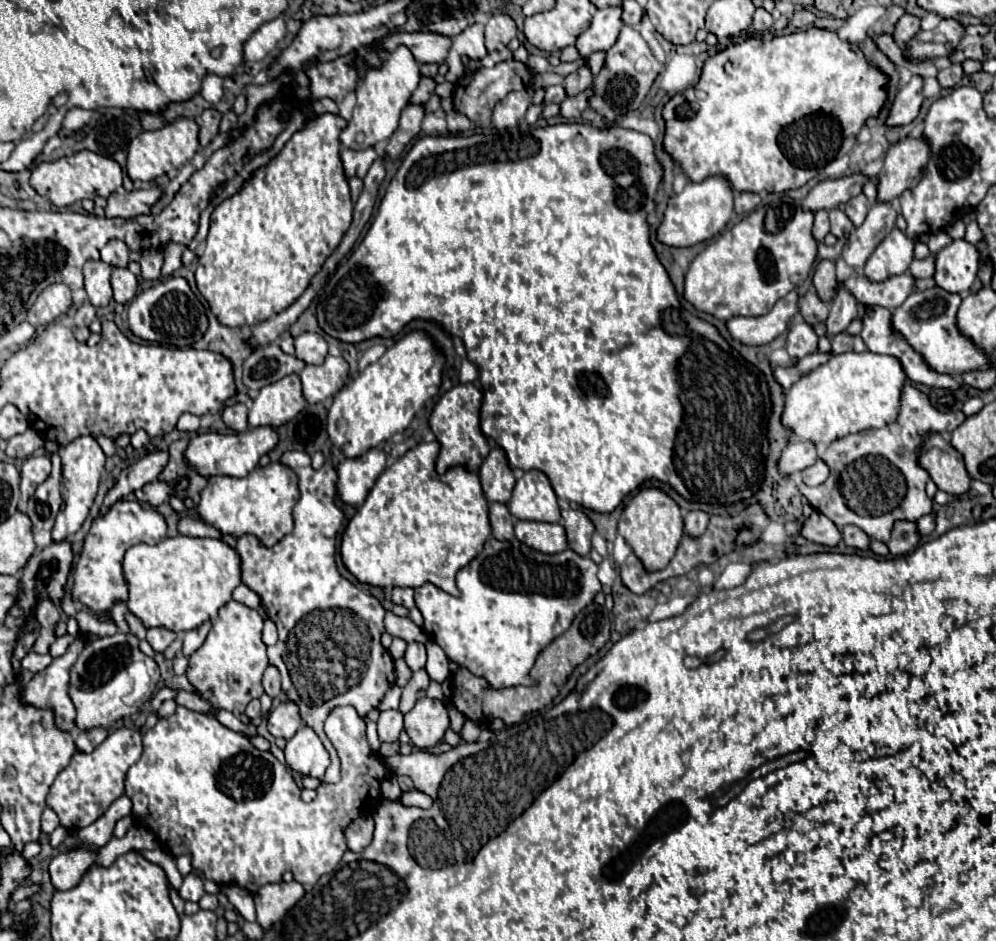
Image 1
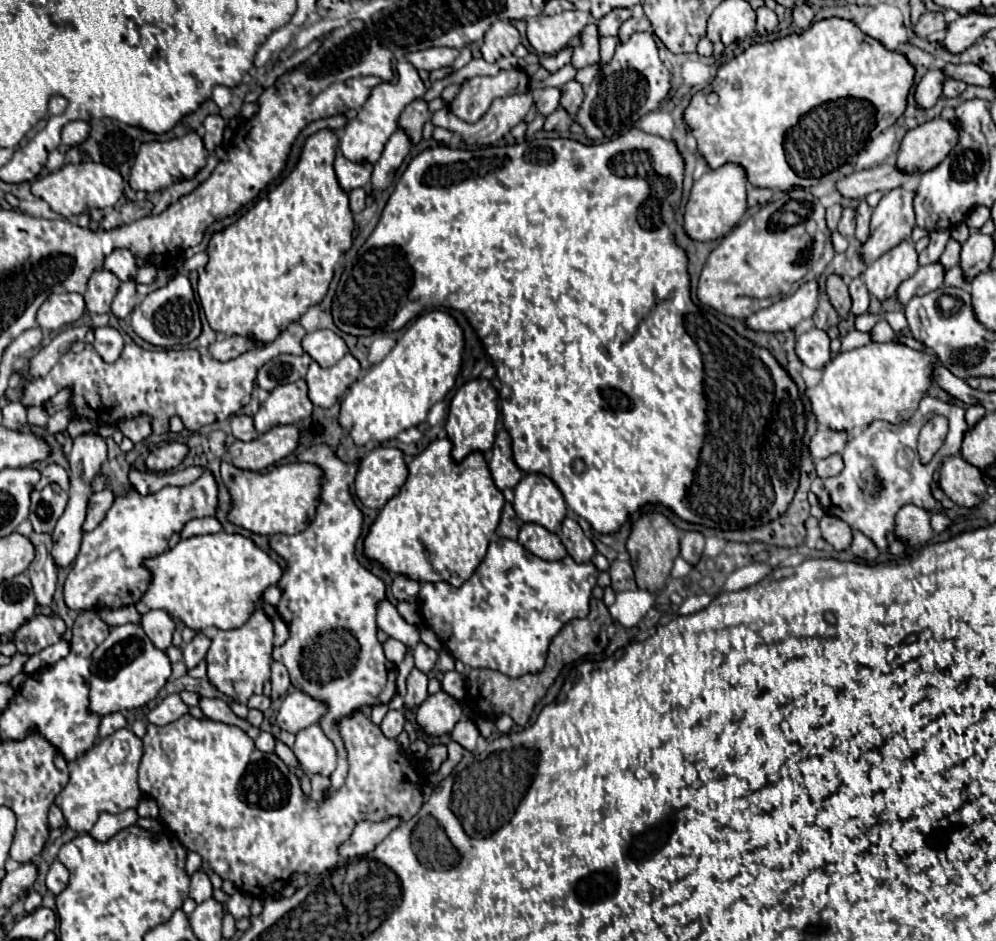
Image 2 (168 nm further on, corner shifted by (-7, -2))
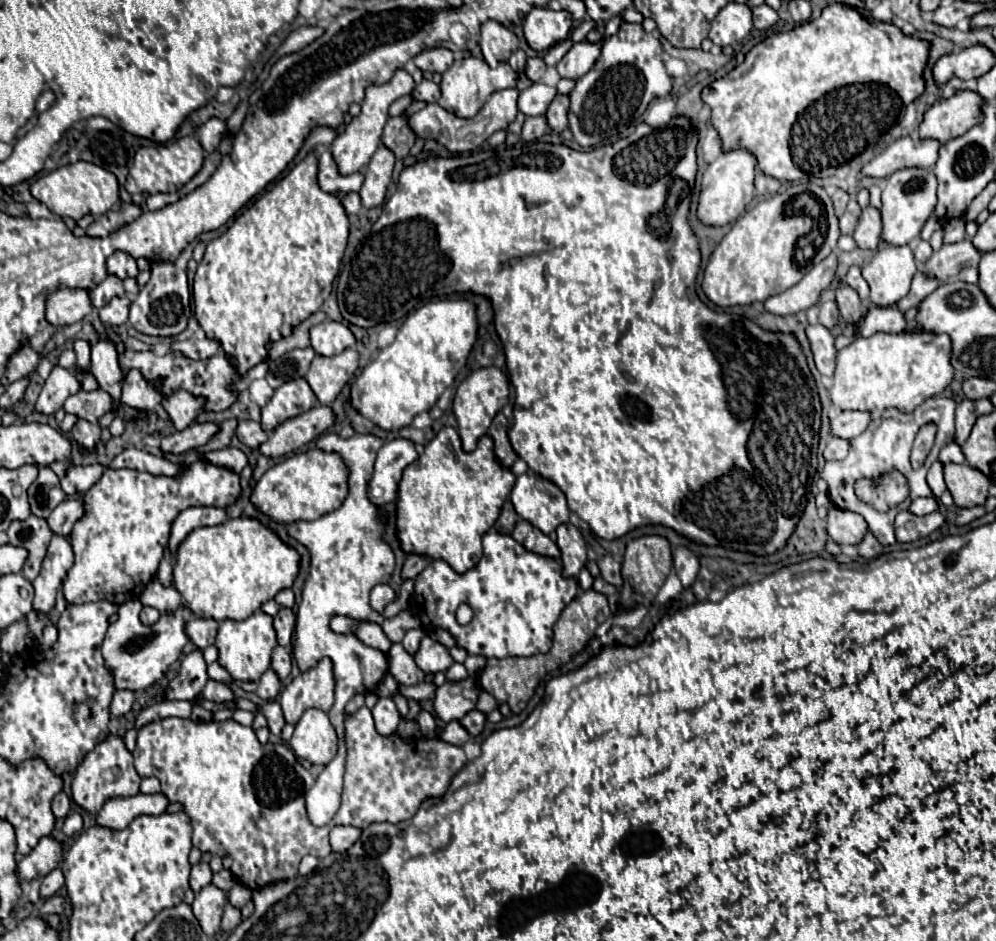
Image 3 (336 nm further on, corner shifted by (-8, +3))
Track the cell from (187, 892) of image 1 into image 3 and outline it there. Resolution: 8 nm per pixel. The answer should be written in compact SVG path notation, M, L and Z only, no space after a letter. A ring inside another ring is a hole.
M197 863L197 865L193 865L191 867L191 889L195 891L195 893L199 893L205 885L209 885L211 883L211 877L213 877L213 873L211 873L211 869L209 869L209 865L207 863Z

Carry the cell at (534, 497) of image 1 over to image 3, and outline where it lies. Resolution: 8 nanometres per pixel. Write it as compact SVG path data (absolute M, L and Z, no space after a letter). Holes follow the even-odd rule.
M523 473L517 477L511 503L525 521L545 535L553 535L557 525L569 521L569 507L563 491L537 473Z

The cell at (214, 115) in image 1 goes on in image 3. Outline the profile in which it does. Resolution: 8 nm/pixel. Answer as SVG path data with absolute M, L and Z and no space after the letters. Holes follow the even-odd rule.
M211 117L207 123L203 123L199 127L197 139L207 153L213 153L215 149L219 149L219 143L221 143L221 137L225 135L225 131L227 131L227 123L223 119Z

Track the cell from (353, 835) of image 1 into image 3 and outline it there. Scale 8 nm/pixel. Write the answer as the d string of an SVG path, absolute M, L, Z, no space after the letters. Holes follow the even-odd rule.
M335 825L331 829L331 849L333 853L345 853L361 837L361 829L353 825Z

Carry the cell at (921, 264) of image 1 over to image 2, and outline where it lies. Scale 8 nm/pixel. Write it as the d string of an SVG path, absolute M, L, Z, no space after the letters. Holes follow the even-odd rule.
M950 238L950 240L948 240L948 244L946 244L944 254L940 256L940 264L944 264L946 268L956 266L956 264L960 262L960 250L962 250L962 244L960 244L960 242L956 242L954 238Z

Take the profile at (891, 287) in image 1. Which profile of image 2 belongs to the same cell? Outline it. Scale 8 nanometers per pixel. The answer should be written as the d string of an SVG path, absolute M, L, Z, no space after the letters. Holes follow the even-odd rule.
M940 262L920 266L912 278L908 278L900 284L898 300L902 304L906 304L914 296L924 296L928 292L938 290L944 284L944 274L946 274L946 268Z

